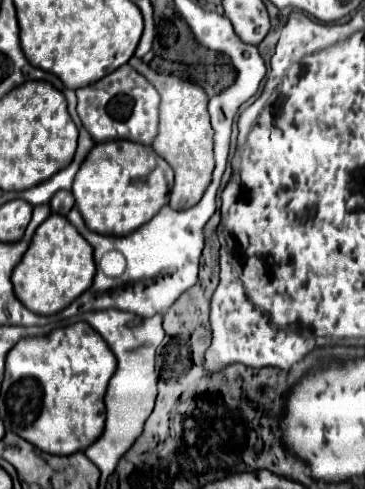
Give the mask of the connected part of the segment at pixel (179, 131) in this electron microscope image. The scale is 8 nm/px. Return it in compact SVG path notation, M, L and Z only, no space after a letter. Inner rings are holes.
M133 56L129 60L129 64L139 74L143 74L161 96L159 132L153 140L153 148L175 170L175 186L171 190L169 206L175 210L195 206L203 198L203 194L211 182L211 172L213 172L213 130L209 124L209 114L207 114L207 100L209 98L199 84L193 84L193 82L177 78L177 76L159 74L155 70L151 70L137 56Z

